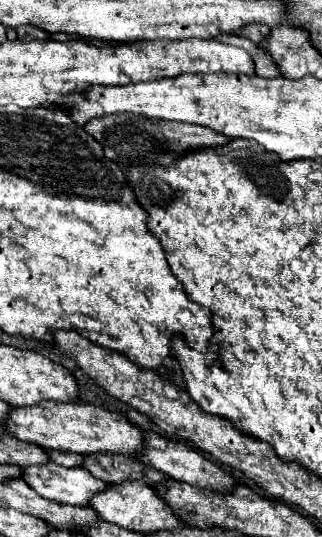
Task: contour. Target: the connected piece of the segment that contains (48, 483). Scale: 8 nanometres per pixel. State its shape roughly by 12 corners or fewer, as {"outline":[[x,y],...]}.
{"outline":[[30,465],[24,481],[56,503],[88,505],[108,489],[84,469]]}

